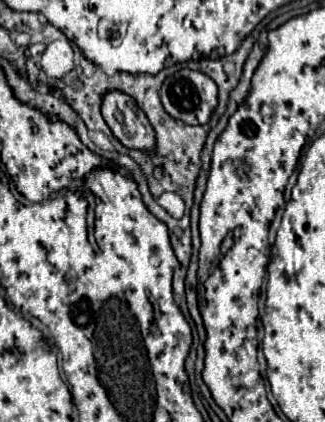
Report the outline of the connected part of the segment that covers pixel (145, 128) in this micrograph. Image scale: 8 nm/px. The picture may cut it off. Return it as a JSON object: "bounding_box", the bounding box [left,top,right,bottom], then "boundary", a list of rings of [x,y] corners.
{"bounding_box":[103,92,155,154],"boundary":[[[107,92],[103,98],[103,116],[115,138],[125,148],[137,148],[147,154],[155,150],[155,130],[147,116],[123,92]]]}

